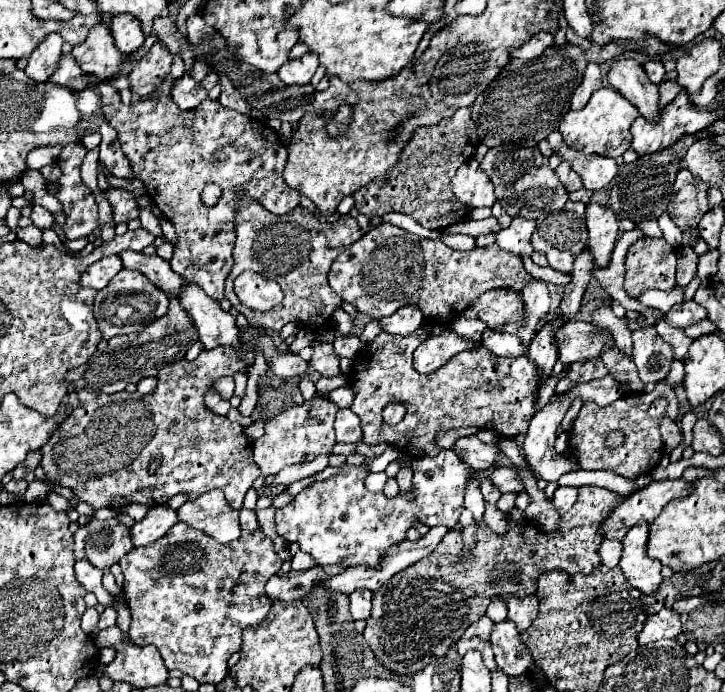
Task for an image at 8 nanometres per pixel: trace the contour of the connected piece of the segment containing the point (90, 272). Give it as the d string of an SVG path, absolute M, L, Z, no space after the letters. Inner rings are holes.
M107 256L107 258L101 258L99 262L91 264L83 276L81 276L81 286L85 288L95 288L95 290L103 290L109 280L123 268L121 264L121 258L119 256Z

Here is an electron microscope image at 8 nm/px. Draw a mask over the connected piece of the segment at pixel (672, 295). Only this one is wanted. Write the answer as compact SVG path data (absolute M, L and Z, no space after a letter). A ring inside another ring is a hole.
M677 286L671 292L661 292L661 290L647 290L637 298L643 306L649 308L659 308L661 312L667 312L671 306L679 304L683 300L683 288Z

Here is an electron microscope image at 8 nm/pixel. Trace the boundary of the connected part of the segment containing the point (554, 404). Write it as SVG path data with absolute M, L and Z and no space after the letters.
M555 394L555 396L533 416L531 426L529 426L529 432L527 432L525 442L523 442L523 452L525 452L525 458L527 458L529 466L531 466L531 470L535 472L535 476L539 476L539 478L543 478L543 480L547 480L547 482L557 482L563 474L581 470L581 466L579 466L577 460L569 460L569 458L557 454L557 452L555 452L555 446L553 446L555 436L557 436L555 432L557 432L561 420L565 418L565 414L567 414L567 410L569 410L569 406L571 406L571 398L565 398L565 400L563 400L563 398L565 398L563 394Z

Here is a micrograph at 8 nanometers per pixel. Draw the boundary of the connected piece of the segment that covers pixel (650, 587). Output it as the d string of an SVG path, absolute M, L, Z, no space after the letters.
M645 522L633 526L623 538L623 558L619 566L631 586L639 588L643 594L655 594L663 582L663 576L661 564L647 556L647 540L649 526Z

